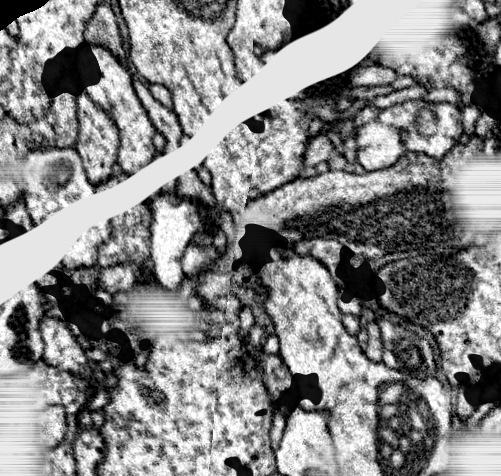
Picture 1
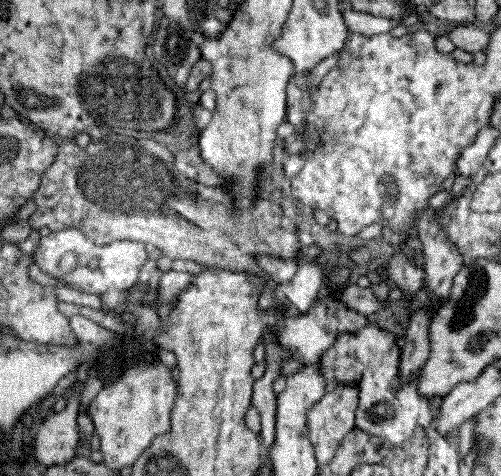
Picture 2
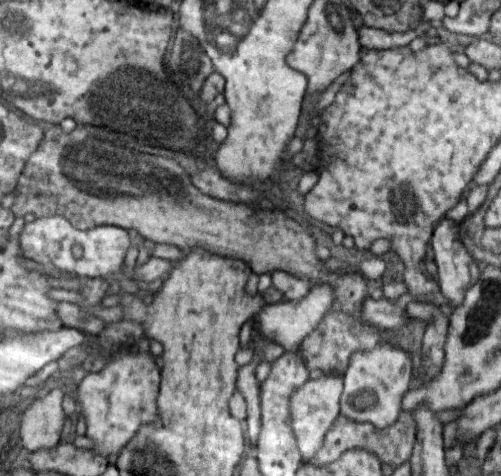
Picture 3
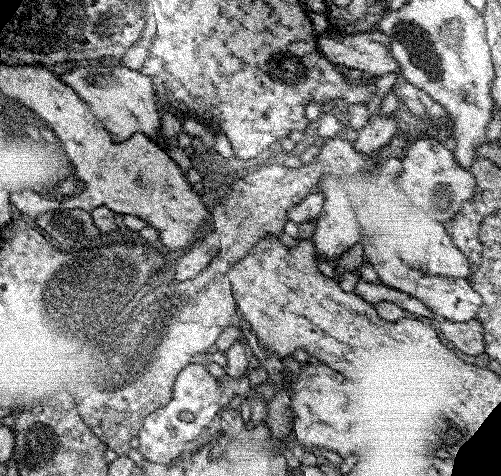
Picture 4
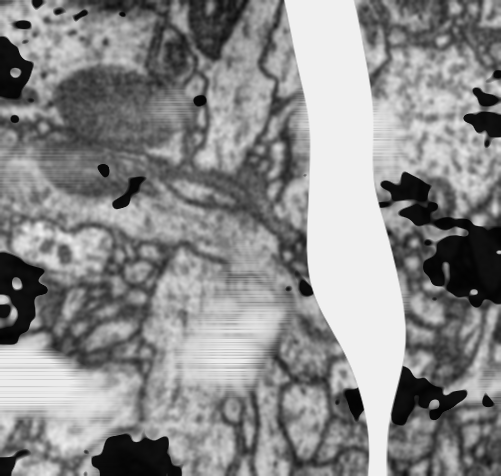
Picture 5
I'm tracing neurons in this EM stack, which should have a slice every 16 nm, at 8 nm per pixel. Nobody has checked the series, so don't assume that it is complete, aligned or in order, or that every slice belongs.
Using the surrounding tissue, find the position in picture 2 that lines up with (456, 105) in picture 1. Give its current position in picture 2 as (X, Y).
(34, 261)

